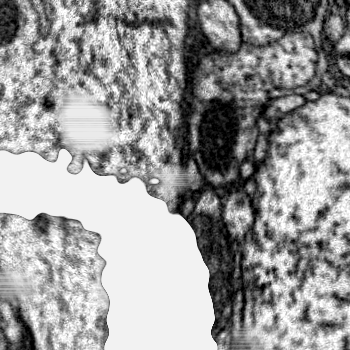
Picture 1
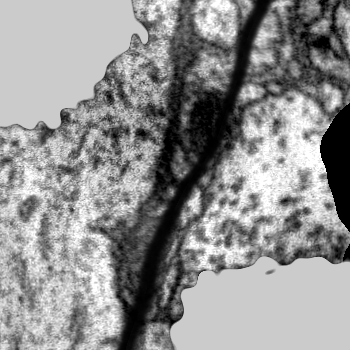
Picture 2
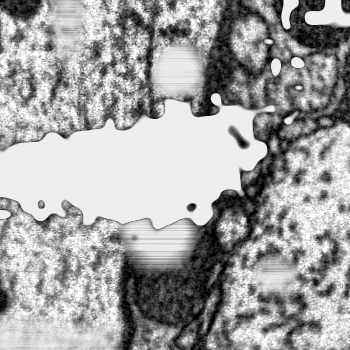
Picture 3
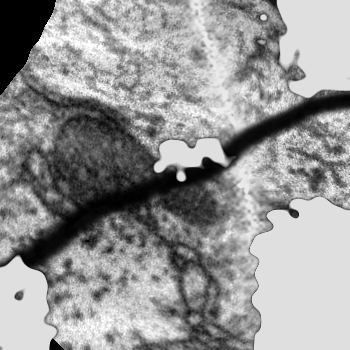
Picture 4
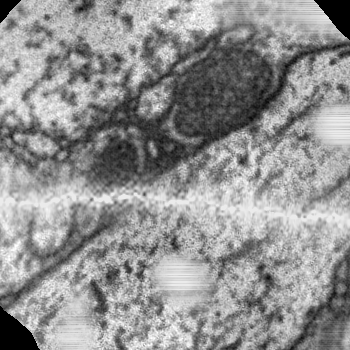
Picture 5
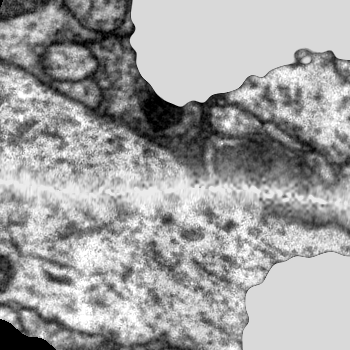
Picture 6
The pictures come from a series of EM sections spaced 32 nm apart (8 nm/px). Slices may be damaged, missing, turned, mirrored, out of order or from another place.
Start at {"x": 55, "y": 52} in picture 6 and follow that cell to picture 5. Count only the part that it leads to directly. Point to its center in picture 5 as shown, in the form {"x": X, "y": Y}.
{"x": 50, "y": 230}

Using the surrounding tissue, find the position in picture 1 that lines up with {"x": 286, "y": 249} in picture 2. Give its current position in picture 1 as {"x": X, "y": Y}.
{"x": 326, "y": 254}

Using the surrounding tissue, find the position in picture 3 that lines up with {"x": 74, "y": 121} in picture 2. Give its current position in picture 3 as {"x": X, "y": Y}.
{"x": 97, "y": 122}

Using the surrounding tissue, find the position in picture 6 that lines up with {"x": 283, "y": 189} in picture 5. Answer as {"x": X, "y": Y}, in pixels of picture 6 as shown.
{"x": 222, "y": 275}

